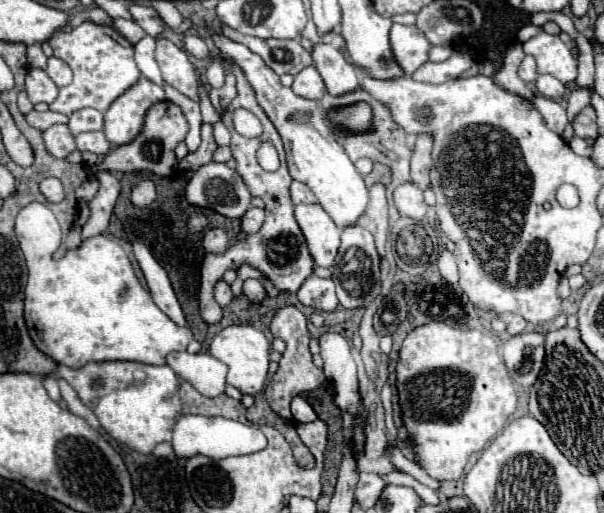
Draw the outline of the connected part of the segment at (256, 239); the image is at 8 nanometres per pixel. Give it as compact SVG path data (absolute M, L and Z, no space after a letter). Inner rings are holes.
M224 59L222 65L224 65L224 71L226 71L226 73L232 73L232 75L236 77L236 89L238 89L236 99L230 103L230 107L228 107L228 109L224 111L224 115L222 115L224 125L226 125L228 131L232 133L230 149L232 149L234 159L238 161L236 171L240 173L240 177L244 179L244 183L248 183L250 193L252 193L254 197L260 197L260 199L266 203L266 213L268 213L268 217L266 217L266 221L264 221L264 225L262 225L262 229L260 229L258 233L248 235L246 239L240 239L240 241L234 243L224 255L212 255L212 253L208 253L208 255L204 257L204 263L202 263L202 279L200 279L200 315L202 315L202 319L204 319L206 323L218 323L218 321L220 321L220 309L218 309L218 303L216 303L216 299L214 298L214 285L222 279L222 275L224 275L228 269L238 269L240 265L248 263L248 265L252 265L254 269L262 271L262 273L266 275L266 279L268 279L274 287L278 287L280 291L290 291L290 293L294 293L294 291L300 289L300 285L306 281L306 277L312 275L312 267L314 267L314 261L312 261L312 257L310 257L310 253L308 253L306 239L304 239L304 235L302 235L302 231L300 231L300 227L298 227L298 223L296 223L296 219L294 219L294 203L292 203L292 199L290 199L290 183L292 183L292 177L290 177L288 167L286 167L284 147L282 147L280 135L278 135L276 127L270 123L270 119L266 117L266 113L260 109L260 105L256 103L254 93L252 93L252 87L250 87L250 83L246 81L246 77L244 77L244 73L240 71L240 67L238 67L236 63L232 63L232 61L228 61L228 59ZM240 107L252 111L252 113L262 121L264 133L262 133L260 137L256 137L256 139L246 139L246 137L240 137L240 135L234 131L234 127L230 125L230 121L232 121L234 109L240 109ZM262 141L270 141L270 143L276 145L276 149L278 149L278 155L280 155L280 163L282 163L282 165L280 165L280 169L274 171L274 173L264 171L264 169L258 165L258 161L256 161L256 151L258 151L258 147L260 147Z

